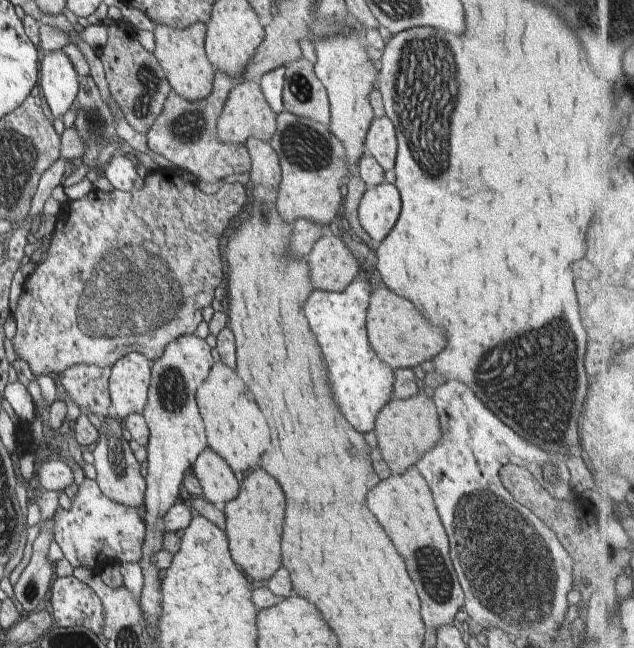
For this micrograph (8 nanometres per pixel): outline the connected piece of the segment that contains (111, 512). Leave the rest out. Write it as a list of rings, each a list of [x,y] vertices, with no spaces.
[[[85,478],[68,510],[58,507],[54,520],[54,538],[73,568],[80,565],[100,570],[107,563],[139,563],[145,536],[144,515],[138,508],[118,504],[100,490],[95,480]]]

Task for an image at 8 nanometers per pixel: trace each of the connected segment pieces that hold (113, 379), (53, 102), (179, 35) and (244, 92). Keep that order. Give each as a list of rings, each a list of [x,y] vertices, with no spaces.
[[[132,351],[111,368],[109,393],[117,418],[126,420],[132,413],[143,414],[151,382],[153,361]]]
[[[62,49],[44,55],[41,62],[40,87],[54,118],[63,118],[79,91],[79,76]]]
[[[194,22],[182,30],[158,24],[153,31],[155,41],[153,53],[158,64],[162,66],[173,91],[190,102],[204,100],[213,89],[215,71],[205,50],[206,31],[207,24],[204,22]]]
[[[258,79],[244,81],[238,84],[236,88],[232,88],[228,93],[222,114],[218,118],[218,126],[216,126],[222,142],[245,144],[250,137],[256,137],[262,142],[270,142],[276,129],[277,114],[272,110],[272,106],[266,102]]]

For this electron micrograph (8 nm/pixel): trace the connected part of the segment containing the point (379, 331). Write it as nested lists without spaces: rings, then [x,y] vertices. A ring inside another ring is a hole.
[[[375,286],[372,291],[366,314],[366,332],[372,350],[382,358],[382,362],[386,362],[392,368],[414,368],[420,362],[436,356],[446,344],[442,328],[434,328],[432,324],[428,324],[408,300],[396,296],[386,287]]]

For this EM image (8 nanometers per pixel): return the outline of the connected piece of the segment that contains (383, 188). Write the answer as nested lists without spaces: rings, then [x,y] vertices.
[[[380,183],[364,191],[358,205],[358,220],[375,245],[388,236],[401,211],[401,196],[395,183]]]

